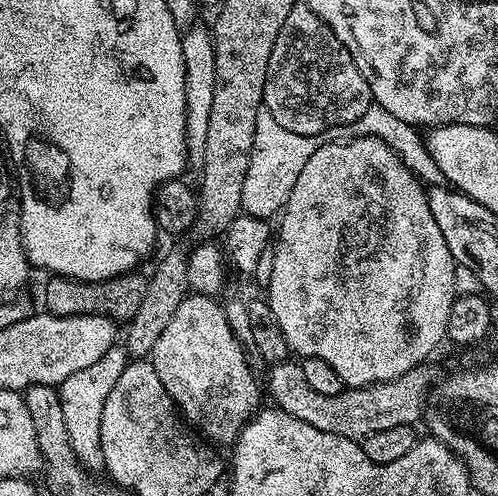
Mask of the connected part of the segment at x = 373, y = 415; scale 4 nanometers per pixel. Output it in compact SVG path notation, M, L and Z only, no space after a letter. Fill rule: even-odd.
M297 360L276 363L268 371L267 379L269 378L269 390L277 401L274 402L276 409L295 416L295 420L303 420L303 424L311 424L311 428L319 428L319 432L364 440L386 428L413 426L422 421L435 382L435 377L427 367L422 364L411 368L411 372L403 376L395 376L395 380L376 382L374 386L346 388L335 396L323 396L323 392L315 392L315 388L307 384L307 376L303 376L303 368Z

